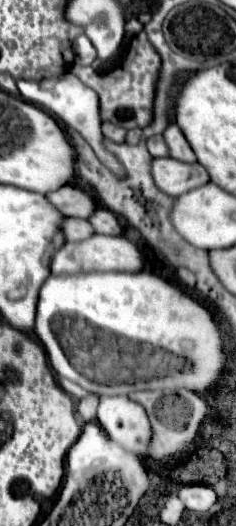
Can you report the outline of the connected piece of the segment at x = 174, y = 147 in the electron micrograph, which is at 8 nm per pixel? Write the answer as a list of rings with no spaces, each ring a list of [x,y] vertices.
[[[171,123],[171,125],[165,129],[163,139],[165,139],[167,147],[169,147],[169,157],[173,157],[173,159],[177,159],[177,161],[183,161],[183,163],[195,163],[195,161],[197,161],[197,159],[195,159],[195,153],[191,151],[189,143],[185,141],[183,133],[179,131],[179,127],[177,127],[175,123]]]

